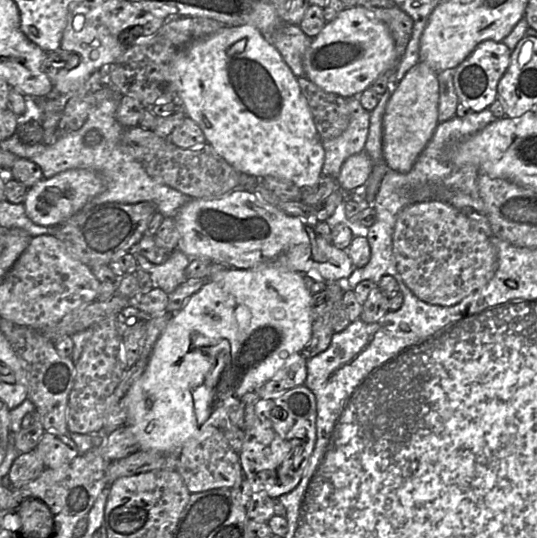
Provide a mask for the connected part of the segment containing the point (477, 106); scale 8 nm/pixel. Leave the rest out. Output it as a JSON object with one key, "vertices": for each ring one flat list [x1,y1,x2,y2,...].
{"vertices":[[480,42,470,55,454,68,454,87,460,103,474,112,489,108,498,98,497,86,510,61,511,50,503,42]]}

